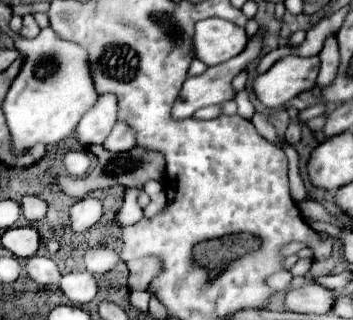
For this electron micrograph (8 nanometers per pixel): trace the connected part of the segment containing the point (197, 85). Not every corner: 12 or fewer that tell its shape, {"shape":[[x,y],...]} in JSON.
{"shape":[[264,31],[240,55],[188,77],[174,119],[232,101],[232,79],[260,55]]}

